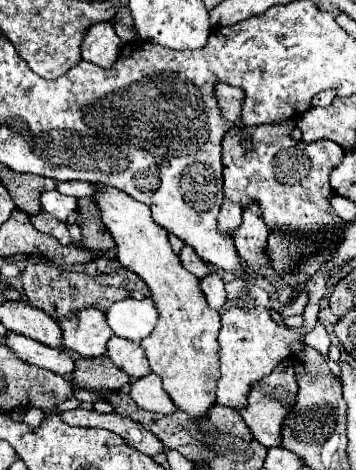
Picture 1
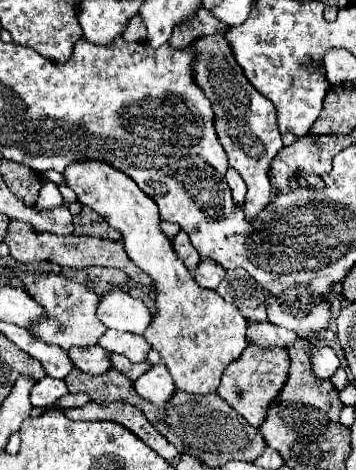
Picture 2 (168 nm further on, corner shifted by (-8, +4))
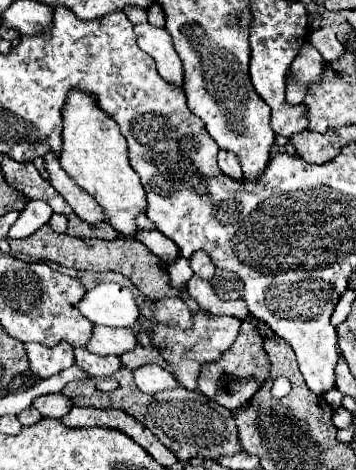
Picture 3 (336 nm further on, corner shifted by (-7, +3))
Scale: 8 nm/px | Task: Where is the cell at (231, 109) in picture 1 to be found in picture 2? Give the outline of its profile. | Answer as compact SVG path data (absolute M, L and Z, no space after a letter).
M204 35L196 37L192 43L194 61L192 61L192 75L196 79L196 85L204 91L204 95L212 103L214 111L214 127L218 133L218 139L228 155L230 165L242 175L248 193L244 203L244 213L248 217L256 217L264 205L272 201L272 183L268 177L270 163L276 157L276 153L284 147L276 123L276 111L274 105L258 93L252 83L246 79L242 67L236 63L230 43L226 41L226 35Z

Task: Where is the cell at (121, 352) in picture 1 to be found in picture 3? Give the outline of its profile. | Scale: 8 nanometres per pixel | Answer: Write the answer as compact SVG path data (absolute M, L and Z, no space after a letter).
M95 326L93 338L87 348L99 356L121 356L123 352L131 352L139 346L139 340L131 328L109 328L109 326Z

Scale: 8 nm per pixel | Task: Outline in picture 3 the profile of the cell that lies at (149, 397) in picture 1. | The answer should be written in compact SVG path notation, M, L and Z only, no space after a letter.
M157 364L151 366L141 366L137 370L133 370L135 376L135 384L143 394L155 394L161 390L171 390L177 386L177 380L173 378L173 374Z

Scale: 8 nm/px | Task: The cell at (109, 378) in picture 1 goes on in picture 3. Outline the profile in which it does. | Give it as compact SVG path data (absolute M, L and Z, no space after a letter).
M137 346L133 352L121 354L119 360L121 360L121 364L123 364L125 368L129 368L129 370L137 370L137 368L141 368L141 366L145 366L145 364L159 364L159 366L167 368L167 362L161 358L159 350L153 348L153 346L149 346L149 348Z

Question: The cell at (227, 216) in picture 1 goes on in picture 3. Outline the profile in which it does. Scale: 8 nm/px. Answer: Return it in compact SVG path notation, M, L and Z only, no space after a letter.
M219 150L219 168L223 170L225 176L231 176L233 180L241 180L243 178L237 156L227 152L227 150Z

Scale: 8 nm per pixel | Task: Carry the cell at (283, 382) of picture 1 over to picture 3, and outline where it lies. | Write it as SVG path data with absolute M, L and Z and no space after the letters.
M243 320L239 336L235 338L235 344L223 354L219 362L207 364L201 374L199 374L199 390L209 398L215 400L217 404L229 408L229 410L239 410L251 396L265 384L269 372L271 372L271 362L267 360L267 352L263 352L263 336L259 336L257 330L257 320Z

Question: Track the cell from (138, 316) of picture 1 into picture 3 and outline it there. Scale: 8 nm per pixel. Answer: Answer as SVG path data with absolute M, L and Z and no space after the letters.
M115 282L97 284L95 288L87 290L79 304L79 310L93 324L103 326L133 328L139 320L139 308L131 290Z

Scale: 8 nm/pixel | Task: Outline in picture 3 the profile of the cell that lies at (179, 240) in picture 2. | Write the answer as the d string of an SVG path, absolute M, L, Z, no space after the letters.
M139 230L135 240L143 242L155 256L159 256L165 264L173 264L179 258L179 250L177 244L173 240L169 240L167 236L163 236L159 230Z

